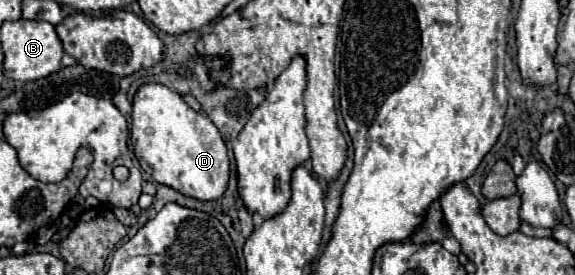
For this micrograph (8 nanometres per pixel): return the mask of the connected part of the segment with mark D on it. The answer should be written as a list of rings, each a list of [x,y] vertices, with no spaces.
[[[146,84],[134,96],[132,142],[142,170],[158,184],[196,200],[218,200],[228,190],[230,158],[226,144],[210,118],[192,110],[180,94],[162,84]]]

